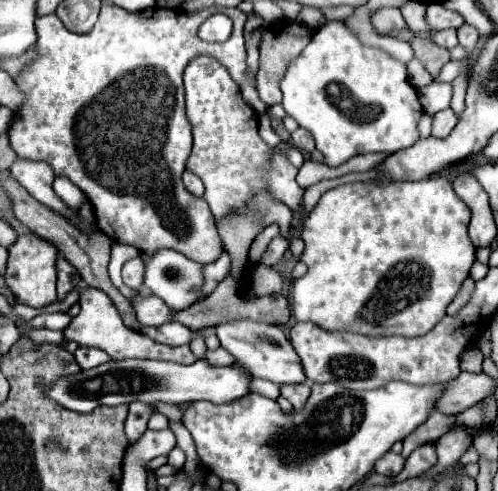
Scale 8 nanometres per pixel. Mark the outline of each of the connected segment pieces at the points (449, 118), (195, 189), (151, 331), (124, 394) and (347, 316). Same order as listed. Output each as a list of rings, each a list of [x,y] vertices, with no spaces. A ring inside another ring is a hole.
[[[443,109],[443,111],[435,113],[435,117],[433,117],[433,131],[431,131],[431,135],[443,139],[443,137],[447,137],[453,131],[455,125],[457,125],[457,115],[451,109]]]
[[[185,171],[185,173],[183,173],[183,185],[185,185],[185,189],[187,189],[189,193],[193,193],[193,195],[197,195],[197,197],[203,197],[203,183],[201,183],[201,179],[199,179],[197,175],[193,175],[191,171]]]
[[[171,321],[161,327],[145,327],[143,333],[159,343],[165,343],[165,345],[189,345],[191,339],[201,331],[193,331],[177,321]]]
[[[125,359],[125,361],[109,361],[101,367],[93,367],[89,371],[81,371],[77,375],[61,377],[49,389],[49,399],[57,401],[65,409],[89,413],[99,405],[129,405],[133,401],[143,401],[153,405],[157,401],[183,405],[193,401],[211,401],[217,405],[233,403],[251,393],[253,377],[237,365],[229,367],[213,367],[207,359],[199,359],[191,365],[171,363],[171,361],[147,361],[147,359]]]
[[[431,175],[421,181],[369,181],[369,183],[349,183],[349,185],[339,185],[331,191],[327,191],[319,205],[311,211],[311,215],[305,221],[303,227],[303,241],[305,241],[305,253],[301,261],[309,267],[307,273],[297,279],[291,287],[291,315],[297,321],[311,321],[317,327],[325,331],[347,331],[347,333],[357,333],[357,335],[369,335],[369,337],[385,337],[385,335],[401,335],[401,337],[421,337],[429,333],[443,317],[447,311],[447,305],[453,301],[457,295],[461,283],[469,275],[469,269],[475,261],[475,251],[473,243],[467,235],[471,211],[469,207],[457,197],[453,191],[453,185],[447,177],[441,175]]]

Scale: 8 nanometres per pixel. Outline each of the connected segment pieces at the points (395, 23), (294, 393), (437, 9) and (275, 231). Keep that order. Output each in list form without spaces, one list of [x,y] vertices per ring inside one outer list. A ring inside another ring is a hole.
[[[395,7],[379,9],[379,11],[371,17],[371,23],[373,23],[373,27],[375,27],[381,35],[389,35],[393,29],[407,29],[407,23],[405,23],[401,11],[395,9]]]
[[[305,383],[281,387],[281,395],[283,395],[285,399],[289,399],[295,409],[303,409],[305,403],[307,403],[307,399],[309,399],[309,395],[311,395],[311,387],[305,385]]]
[[[429,5],[427,7],[427,21],[431,25],[431,29],[441,31],[441,29],[459,29],[465,21],[461,19],[461,15],[457,15],[455,11],[445,9],[443,5]]]
[[[271,224],[265,227],[262,232],[254,239],[249,249],[249,260],[253,263],[259,263],[261,256],[267,248],[270,241],[280,234],[277,224]]]

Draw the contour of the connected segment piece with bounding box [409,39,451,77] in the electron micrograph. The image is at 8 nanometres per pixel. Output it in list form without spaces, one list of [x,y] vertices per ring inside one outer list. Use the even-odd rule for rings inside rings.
[[[411,39],[409,43],[415,51],[415,57],[425,65],[425,69],[431,73],[431,77],[437,77],[441,67],[451,59],[447,49],[435,45],[429,39]]]

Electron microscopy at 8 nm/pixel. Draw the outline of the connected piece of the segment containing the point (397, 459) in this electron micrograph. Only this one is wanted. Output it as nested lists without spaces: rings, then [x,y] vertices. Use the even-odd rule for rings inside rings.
[[[387,451],[383,457],[379,457],[375,461],[375,473],[381,473],[381,475],[397,475],[401,473],[405,461],[401,455],[393,453],[393,451]]]

